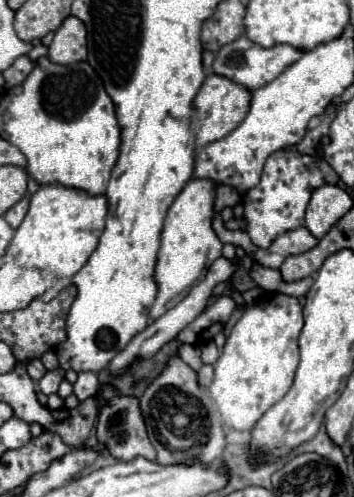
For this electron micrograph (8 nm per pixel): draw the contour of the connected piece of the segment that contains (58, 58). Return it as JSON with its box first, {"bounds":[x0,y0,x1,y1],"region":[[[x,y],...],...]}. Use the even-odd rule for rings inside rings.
{"bounds":[49,16,87,64],"region":[[[69,16],[55,32],[55,38],[49,46],[49,60],[53,60],[53,64],[73,64],[85,58],[87,58],[85,26],[79,18]]]}

